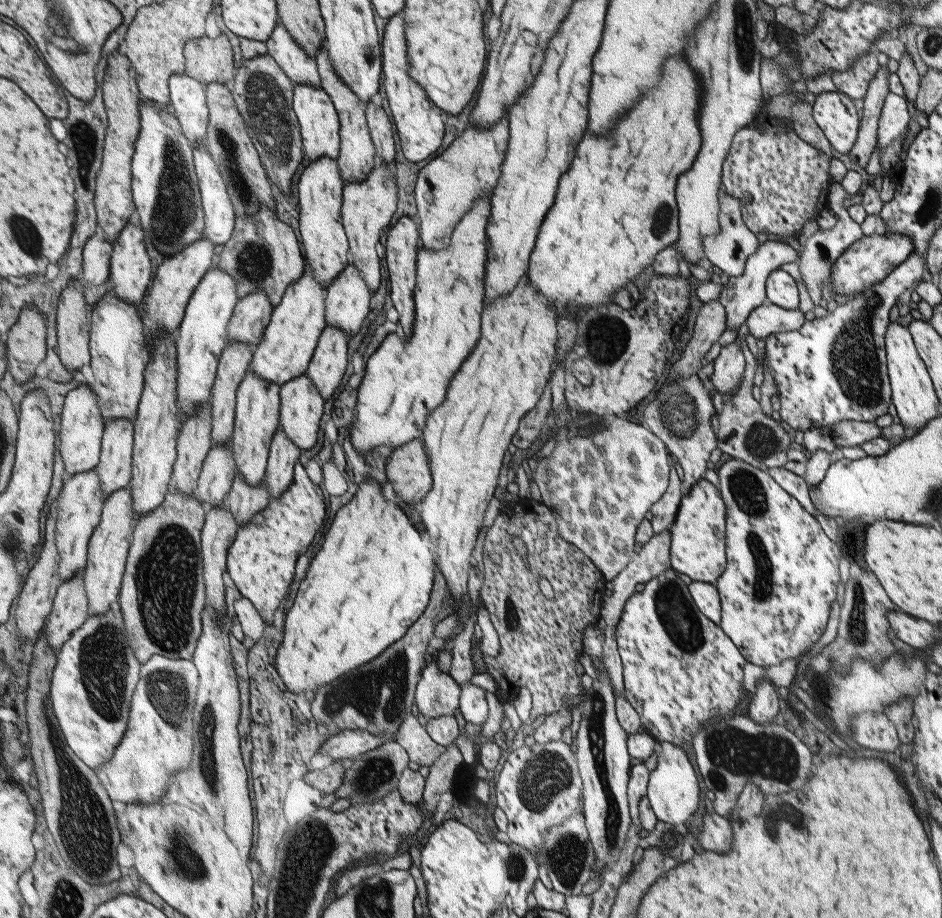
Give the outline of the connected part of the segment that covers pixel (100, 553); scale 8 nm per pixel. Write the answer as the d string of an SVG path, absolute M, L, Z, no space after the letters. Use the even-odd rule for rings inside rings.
M123 489L108 498L107 506L104 508L102 525L97 528L95 536L91 540L91 553L89 554L87 566L87 589L91 598L91 614L108 614L115 602L121 600L125 574L127 574L128 557L134 542L136 527L143 518L134 510L134 492L132 489Z

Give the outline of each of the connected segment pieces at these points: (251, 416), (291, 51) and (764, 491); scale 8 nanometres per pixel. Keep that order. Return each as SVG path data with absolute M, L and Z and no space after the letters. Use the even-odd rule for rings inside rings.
M250 370L239 388L237 425L231 444L235 448L240 473L246 475L246 480L248 483L252 483L252 486L260 486L267 478L273 440L275 440L279 429L282 428L282 412L283 385L270 382L258 371Z
M282 22L267 44L269 54L278 60L292 81L296 84L323 86L317 59L310 56L306 49L298 46L296 38L288 32L288 28Z
M732 457L718 469L717 474L720 496L726 506L727 528L724 538L727 565L715 584L722 599L719 625L741 648L748 662L766 669L787 658L803 655L826 630L830 607L836 600L836 588L840 584L840 550L822 532L814 516L758 466Z

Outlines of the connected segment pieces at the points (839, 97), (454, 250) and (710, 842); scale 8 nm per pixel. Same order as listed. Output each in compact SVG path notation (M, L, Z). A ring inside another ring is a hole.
M840 91L836 92L821 92L816 95L813 105L813 117L816 124L822 129L825 138L830 142L832 148L839 153L848 154L852 151L852 147L856 144L856 138L859 137L861 126L860 118L854 110L854 104L850 102L842 102L844 98L848 100L849 96L844 96Z
M481 196L477 198L473 203L473 208L463 217L463 220L457 224L456 229L453 231L450 241L450 246L448 248L443 248L442 250L428 250L423 248L420 250L420 253L417 257L417 279L416 286L416 328L414 328L414 334L411 334L409 337L400 336L398 332L390 333L383 341L382 344L376 349L376 352L367 359L367 365L365 368L365 375L360 383L360 392L359 392L359 405L357 414L357 419L353 422L351 428L351 435L353 436L353 443L355 447L361 452L361 454L367 454L371 450L381 450L381 446L389 446L387 452L393 451L394 449L406 444L409 440L414 440L415 438L422 438L424 434L424 429L426 426L426 419L428 414L433 410L436 410L438 406L443 404L446 400L447 390L450 384L450 381L454 378L454 375L462 363L468 358L472 348L477 345L478 340L480 340L481 332L481 316L482 316L482 306L484 306L484 264L487 264L486 258L486 224L490 224L488 216L491 216L491 201L488 196Z
M716 813L704 815L704 829L698 836L701 846L712 852L728 852L732 846L732 822Z

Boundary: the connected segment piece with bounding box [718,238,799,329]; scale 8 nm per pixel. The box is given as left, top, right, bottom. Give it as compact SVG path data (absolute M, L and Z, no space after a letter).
M762 239L758 250L746 261L746 268L740 276L730 276L723 284L719 301L726 311L727 328L738 329L741 324L746 322L750 313L759 306L768 302L766 294L766 279L771 272L780 269L780 266L786 262L797 262L799 254L787 243L780 241L770 241Z

